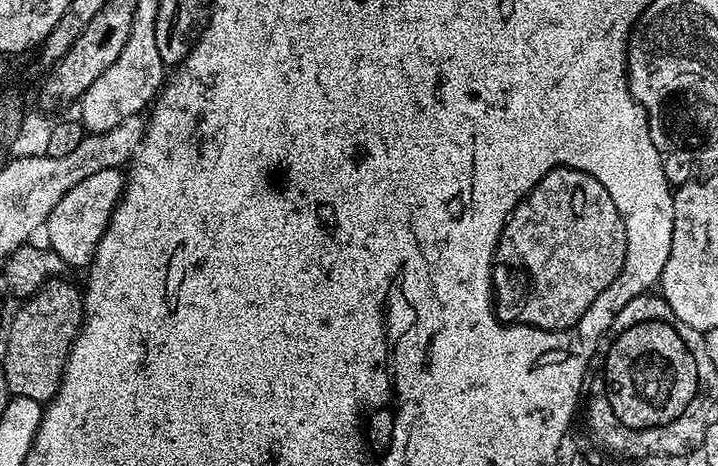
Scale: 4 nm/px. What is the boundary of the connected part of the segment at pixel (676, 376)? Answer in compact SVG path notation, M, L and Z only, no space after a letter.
M663 320L642 322L641 325L629 328L623 335L623 340L613 348L612 359L605 361L603 378L606 395L614 413L626 426L636 428L662 426L679 418L690 400L696 396L701 384L690 350L686 348L673 325Z

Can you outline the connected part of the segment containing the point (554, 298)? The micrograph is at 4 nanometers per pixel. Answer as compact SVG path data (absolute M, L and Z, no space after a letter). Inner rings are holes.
M555 168L532 187L530 194L512 212L528 220L528 236L530 240L534 238L534 242L528 242L528 248L522 248L522 252L512 252L508 250L508 244L499 242L496 244L496 258L520 258L532 270L550 274L550 306L568 308L568 302L574 302L574 308L578 310L572 314L558 310L548 312L556 320L552 322L552 332L554 326L561 330L575 329L582 314L586 314L584 304L592 304L624 270L624 260L628 256L626 226L622 214L618 214L618 206L614 206L614 198L606 194L606 186L602 186L598 178L577 168ZM568 294L574 296L566 298Z

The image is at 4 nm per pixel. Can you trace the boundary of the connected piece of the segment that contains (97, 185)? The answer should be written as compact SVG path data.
M119 167L102 170L78 182L53 208L47 218L47 247L56 251L59 258L69 269L87 269L96 256L96 243L108 228L112 211L124 194L126 176Z

